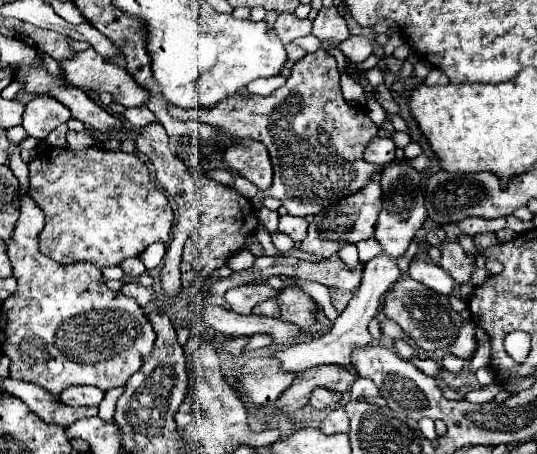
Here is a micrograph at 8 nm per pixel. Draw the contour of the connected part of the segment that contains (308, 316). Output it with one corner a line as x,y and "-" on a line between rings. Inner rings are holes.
285,285
279,291
279,305
281,319
291,321
301,329
313,327
317,323
317,317
321,315
321,307
299,285

